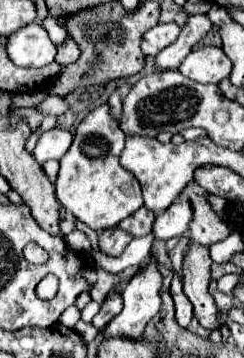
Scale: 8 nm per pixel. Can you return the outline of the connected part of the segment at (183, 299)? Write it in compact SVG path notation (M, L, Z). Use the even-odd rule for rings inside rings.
M175 273L173 281L171 281L171 297L175 301L175 319L181 327L187 327L191 317L193 317L193 305L187 299L187 295L183 293L183 285L181 285L181 277Z

